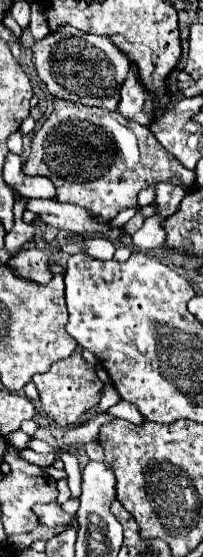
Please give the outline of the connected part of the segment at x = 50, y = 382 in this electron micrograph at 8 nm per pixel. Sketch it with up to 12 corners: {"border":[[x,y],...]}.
{"border":[[78,346],[36,374],[46,412],[76,426],[100,400],[102,382]]}

